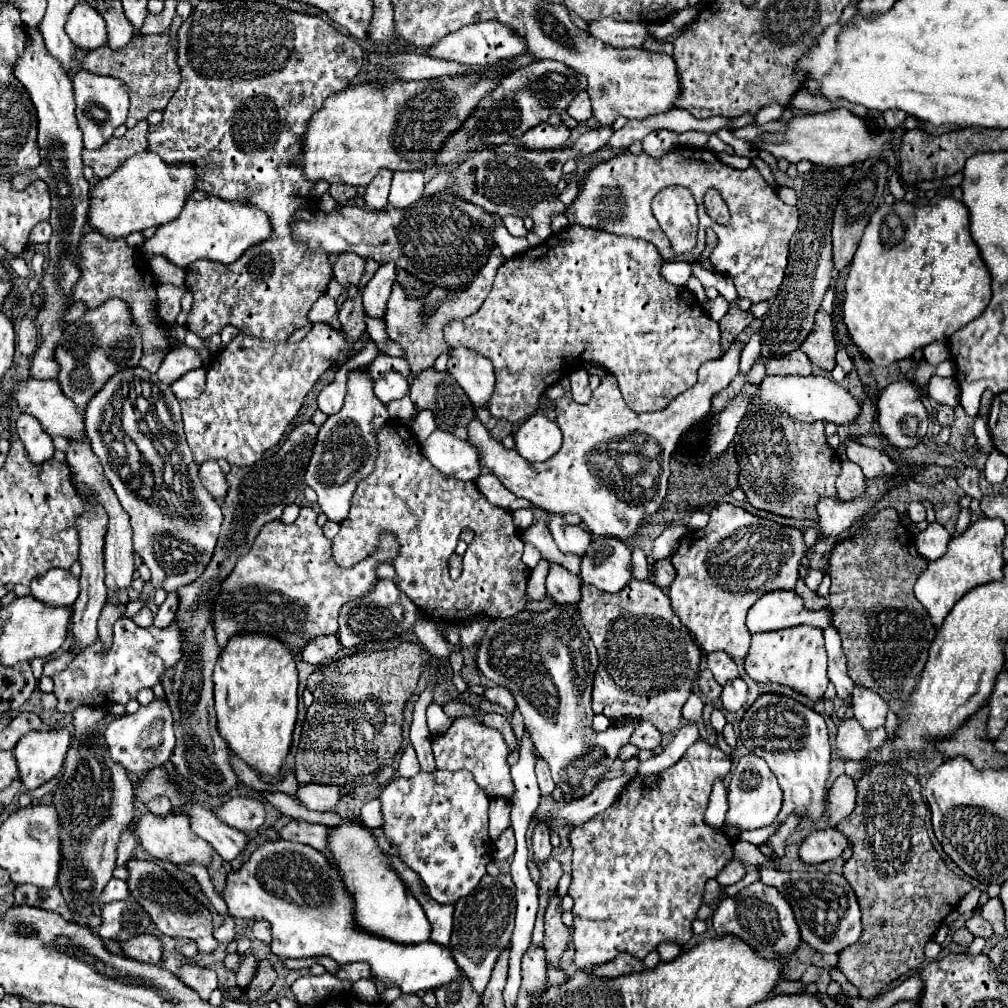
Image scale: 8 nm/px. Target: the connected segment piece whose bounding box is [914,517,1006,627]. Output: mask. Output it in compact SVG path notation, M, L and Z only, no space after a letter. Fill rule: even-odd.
M982 517L974 525L970 525L960 537L950 539L948 551L944 553L944 557L928 563L926 571L914 583L914 595L922 603L922 607L928 611L934 627L942 625L944 617L950 613L954 603L966 591L1004 577L1002 575L1002 567L1004 567L1002 539L1004 539L1004 535L1006 535L1004 521Z

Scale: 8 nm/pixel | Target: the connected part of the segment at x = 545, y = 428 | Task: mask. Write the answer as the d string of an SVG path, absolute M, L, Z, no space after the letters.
M544 415L528 417L514 433L516 451L530 462L544 462L562 445L560 427Z

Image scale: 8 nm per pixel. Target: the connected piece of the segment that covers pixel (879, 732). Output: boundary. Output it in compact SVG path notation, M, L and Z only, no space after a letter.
M856 719L842 721L838 725L838 735L836 735L838 751L846 761L864 759L870 751L880 749L886 743L886 739L888 739L888 733L884 727L866 731L860 727L860 723Z

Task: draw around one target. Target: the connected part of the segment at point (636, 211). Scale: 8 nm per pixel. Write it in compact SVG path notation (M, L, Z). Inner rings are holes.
M676 147L662 159L626 153L596 165L582 179L580 195L576 197L572 207L566 207L566 215L570 219L570 225L578 223L584 227L604 229L614 235L628 235L650 241L652 245L656 245L658 253L666 261L676 261L680 257L672 251L668 237L652 215L652 209L646 207L646 201L652 201L652 197L668 185L688 187L700 211L700 235L696 247L690 253L682 255L682 259L686 259L688 263L700 261L700 255L706 249L708 233L714 233L718 237L718 243L710 253L710 263L718 273L728 273L732 277L738 297L748 297L752 303L776 297L778 287L784 279L788 243L798 227L798 211L796 207L782 203L776 191L762 179L758 169L752 165L744 171L738 171L718 161L712 151L690 147ZM710 187L720 191L722 199L730 209L730 221L726 225L718 225L716 221L712 221L704 209L702 195Z

